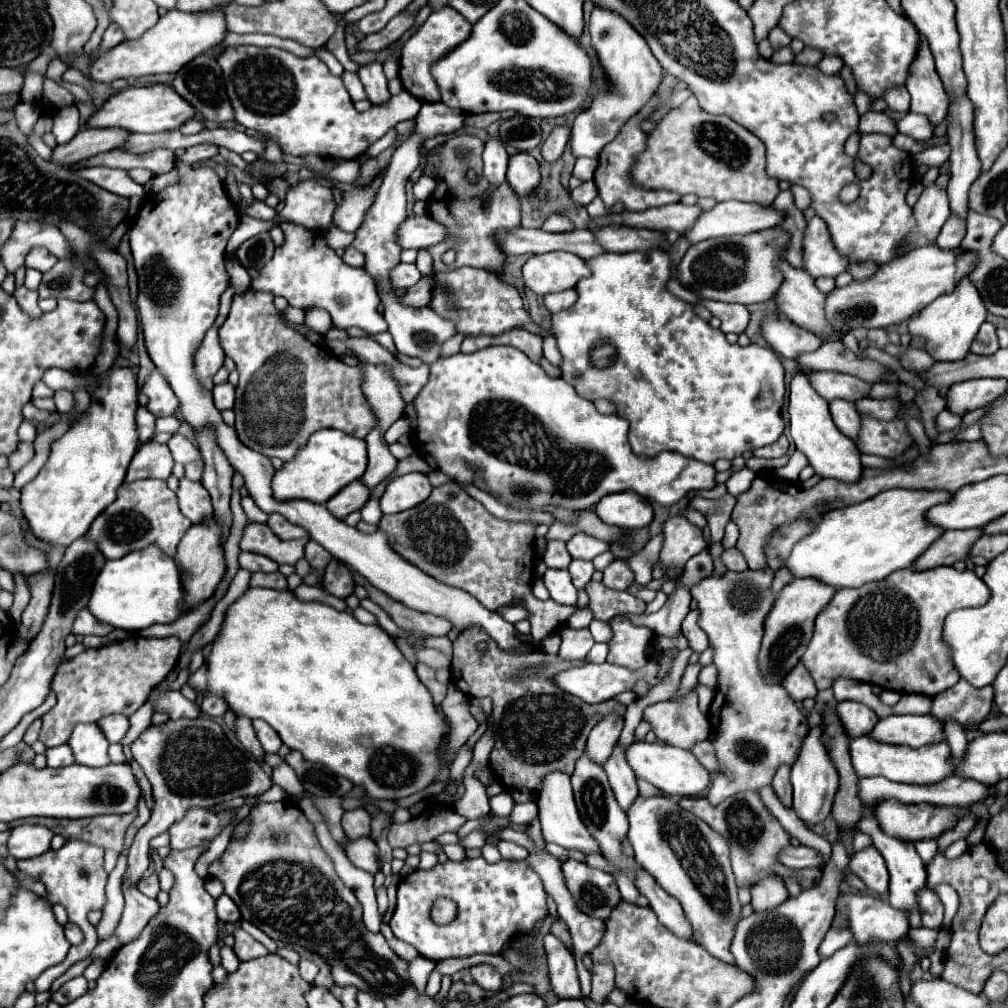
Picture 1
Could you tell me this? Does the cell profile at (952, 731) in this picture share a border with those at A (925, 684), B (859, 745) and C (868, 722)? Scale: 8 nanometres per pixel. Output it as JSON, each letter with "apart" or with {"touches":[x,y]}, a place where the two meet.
{"A":"apart","B":{"touches":[950,748]},"C":"apart"}

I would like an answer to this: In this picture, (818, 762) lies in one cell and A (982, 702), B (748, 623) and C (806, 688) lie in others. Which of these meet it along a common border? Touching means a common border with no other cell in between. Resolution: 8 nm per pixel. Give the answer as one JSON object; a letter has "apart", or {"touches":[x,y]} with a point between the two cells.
{"A":"apart","B":{"touches":[801,747]},"C":"apart"}

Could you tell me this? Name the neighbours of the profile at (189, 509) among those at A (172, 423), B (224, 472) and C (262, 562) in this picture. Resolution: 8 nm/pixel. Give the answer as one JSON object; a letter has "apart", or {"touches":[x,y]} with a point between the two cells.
{"A":"apart","B":{"touches":[209,494]},"C":"apart"}

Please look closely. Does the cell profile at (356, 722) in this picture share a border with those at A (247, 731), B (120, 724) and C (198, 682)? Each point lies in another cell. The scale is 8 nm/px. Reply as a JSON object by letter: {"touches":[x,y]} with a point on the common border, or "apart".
{"A":{"touches":[244,717]},"B":"apart","C":{"touches":[206,677]}}

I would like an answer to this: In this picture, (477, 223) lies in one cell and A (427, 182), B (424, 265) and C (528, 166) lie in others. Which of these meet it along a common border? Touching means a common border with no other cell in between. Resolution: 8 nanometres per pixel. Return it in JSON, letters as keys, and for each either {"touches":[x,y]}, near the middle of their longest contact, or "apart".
{"A":{"touches":[434,185]},"B":{"touches":[431,258]},"C":{"touches":[511,187]}}

